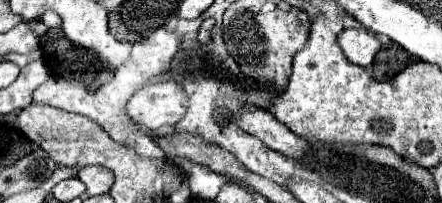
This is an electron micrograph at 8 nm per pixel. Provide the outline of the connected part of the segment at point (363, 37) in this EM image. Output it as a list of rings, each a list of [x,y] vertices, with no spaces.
[[[344,29],[338,37],[344,55],[362,67],[368,67],[380,51],[380,39],[366,29]]]

